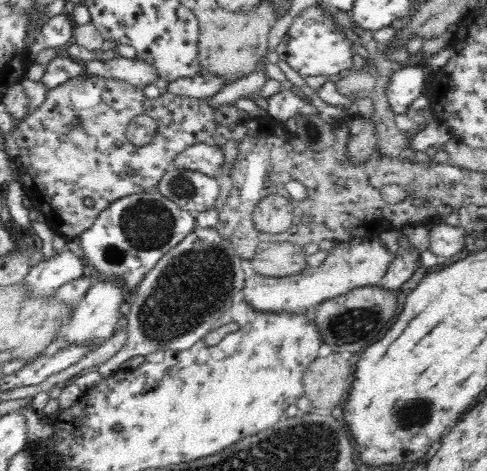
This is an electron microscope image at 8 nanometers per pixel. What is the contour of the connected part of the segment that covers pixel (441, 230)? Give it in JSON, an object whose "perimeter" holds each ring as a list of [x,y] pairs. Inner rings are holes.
{"perimeter":[[[437,219],[430,229],[430,247],[441,260],[452,258],[454,254],[462,252],[466,246],[466,230],[463,226],[448,226],[441,219]]]}

